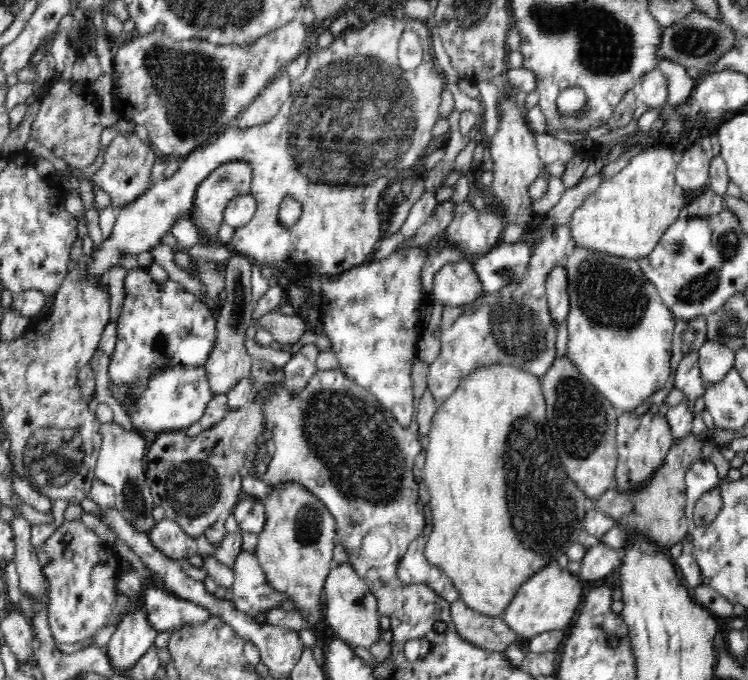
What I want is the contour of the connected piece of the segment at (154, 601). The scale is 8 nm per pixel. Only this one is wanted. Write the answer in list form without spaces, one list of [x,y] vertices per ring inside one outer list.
[[[145,584],[144,609],[156,632],[171,632],[190,624],[202,624],[211,613],[198,604],[166,592],[161,586]]]

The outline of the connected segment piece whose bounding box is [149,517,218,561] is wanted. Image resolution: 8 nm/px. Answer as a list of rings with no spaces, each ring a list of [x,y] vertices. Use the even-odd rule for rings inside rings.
[[[165,517],[154,526],[154,530],[150,532],[149,540],[167,558],[176,561],[194,555],[214,557],[218,545],[208,543],[206,534],[202,536],[186,535],[178,523]]]

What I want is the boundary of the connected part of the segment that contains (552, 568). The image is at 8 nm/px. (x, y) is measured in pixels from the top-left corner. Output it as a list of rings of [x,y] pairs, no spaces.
[[[554,562],[535,572],[534,576],[520,586],[514,599],[506,606],[502,618],[518,636],[529,639],[540,632],[565,631],[566,628],[570,628],[570,620],[574,618],[574,612],[578,612],[580,603],[582,603],[581,580],[568,568],[560,568]]]

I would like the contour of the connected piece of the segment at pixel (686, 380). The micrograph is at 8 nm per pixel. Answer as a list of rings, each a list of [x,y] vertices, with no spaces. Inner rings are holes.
[[[690,351],[678,363],[674,374],[674,386],[692,401],[705,393],[705,384],[699,369],[699,351]]]

